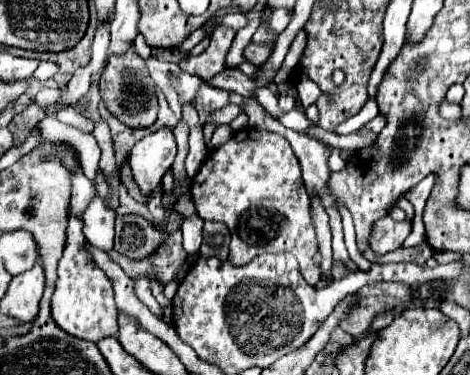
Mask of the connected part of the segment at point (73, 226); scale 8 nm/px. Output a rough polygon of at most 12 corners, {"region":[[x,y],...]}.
{"region":[[73,176],[67,246],[51,314],[97,342],[119,332],[113,282],[85,250],[81,214],[95,198]]}

